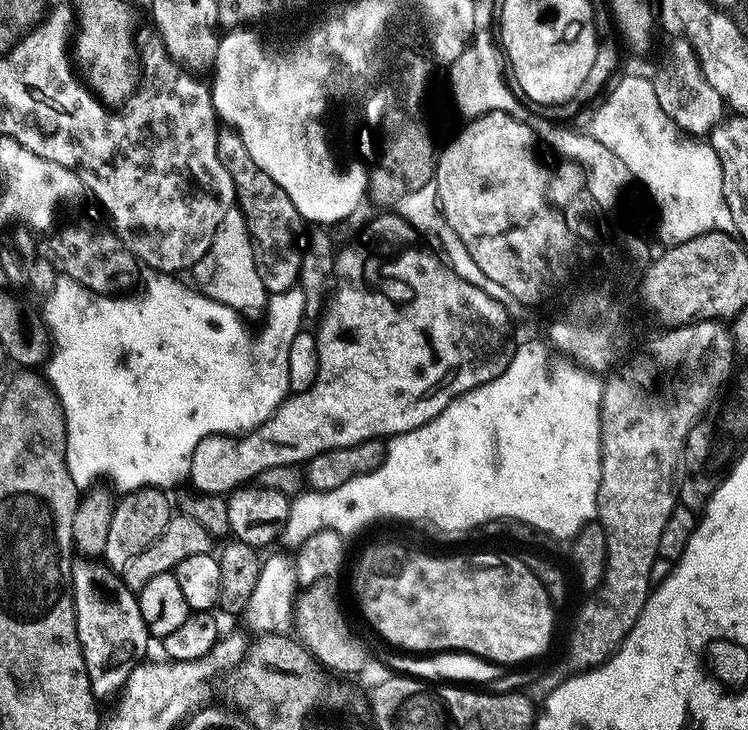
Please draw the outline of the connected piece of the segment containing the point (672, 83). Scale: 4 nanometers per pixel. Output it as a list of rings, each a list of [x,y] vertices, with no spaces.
[[[680,38],[671,44],[664,60],[652,76],[658,104],[685,133],[694,136],[709,133],[723,117],[724,101],[705,79],[694,47],[688,39]]]

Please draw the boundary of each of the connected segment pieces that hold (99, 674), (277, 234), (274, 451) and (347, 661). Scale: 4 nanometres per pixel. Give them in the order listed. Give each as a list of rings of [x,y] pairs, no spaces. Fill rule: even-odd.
[[[80,559],[72,565],[72,595],[76,597],[78,642],[84,647],[84,661],[88,677],[92,680],[92,693],[97,698],[104,698],[110,692],[114,694],[123,689],[132,675],[133,665],[147,650],[150,637],[137,593],[127,588],[124,576],[107,563],[99,564],[96,561],[99,559]]]
[[[224,126],[217,134],[218,162],[226,166],[226,174],[236,187],[236,204],[244,216],[248,233],[254,246],[254,262],[258,266],[258,278],[262,278],[265,293],[284,292],[287,288],[297,287],[300,268],[303,266],[305,253],[300,252],[300,235],[306,228],[301,220],[290,194],[278,186],[278,182],[250,158],[250,150],[242,138],[231,128]]]
[[[212,433],[202,440],[192,455],[190,482],[199,493],[219,495],[226,494],[240,485],[255,479],[260,474],[276,465],[284,465],[280,460],[280,448],[272,448],[268,437],[254,438],[244,436],[238,439],[230,434]],[[242,439],[240,442],[237,440]]]
[[[328,578],[315,581],[303,589],[304,593],[300,592],[295,597],[294,620],[296,616],[297,632],[295,635],[319,663],[321,660],[325,664],[325,669],[336,674],[358,674],[366,663],[364,644],[344,622],[344,612],[336,601],[336,588],[332,584],[333,581]]]

